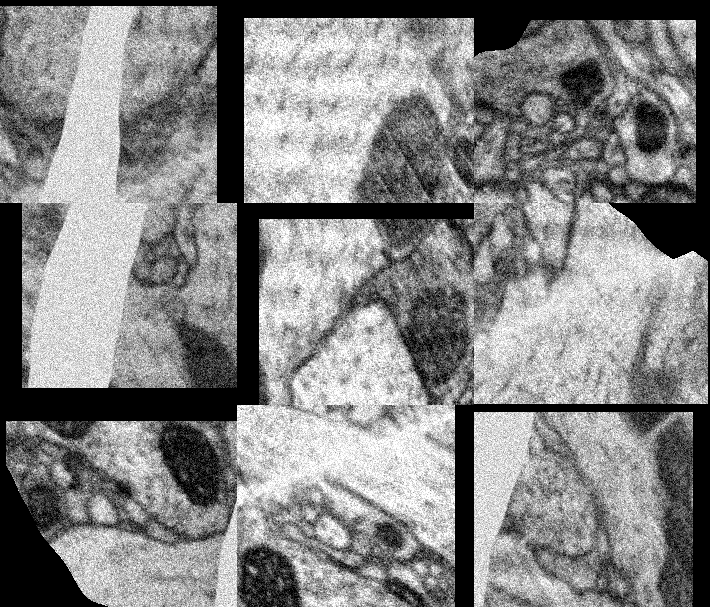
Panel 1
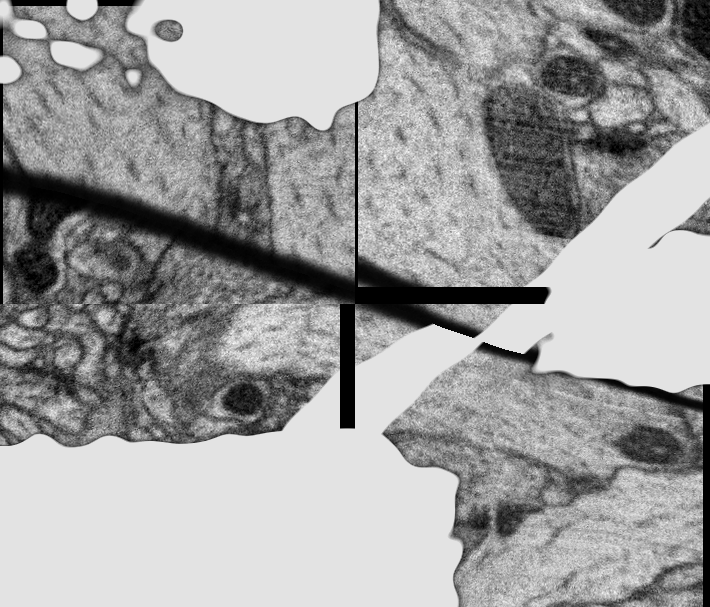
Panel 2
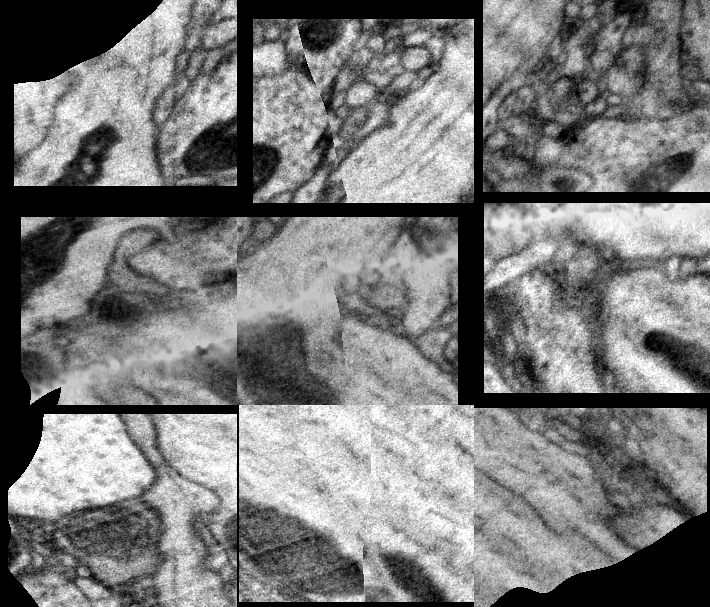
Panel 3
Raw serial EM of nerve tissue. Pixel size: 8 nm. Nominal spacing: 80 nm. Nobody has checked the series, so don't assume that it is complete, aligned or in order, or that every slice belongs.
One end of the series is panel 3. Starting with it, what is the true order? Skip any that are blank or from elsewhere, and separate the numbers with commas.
3, 1, 2

